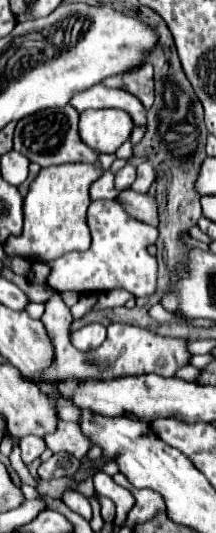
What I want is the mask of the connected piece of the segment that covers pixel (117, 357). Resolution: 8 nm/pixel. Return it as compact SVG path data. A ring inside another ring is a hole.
M55 293L45 303L45 313L41 317L53 345L55 345L55 361L53 367L47 369L43 375L49 379L63 377L75 381L111 381L113 377L137 377L157 373L161 377L175 377L177 369L191 365L189 343L191 339L177 339L177 337L163 337L149 329L133 327L127 323L113 323L107 327L107 339L95 351L81 353L69 343L69 307L61 301Z

